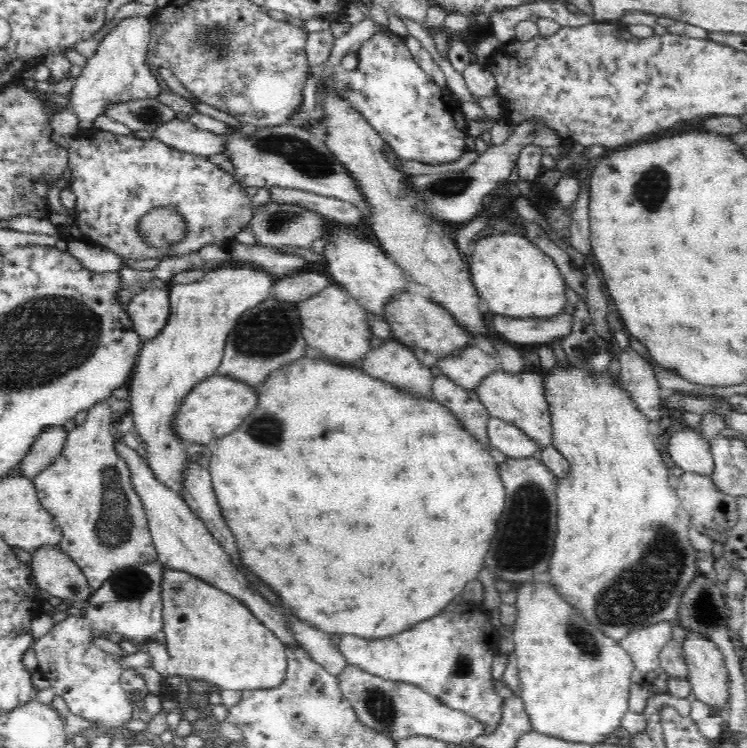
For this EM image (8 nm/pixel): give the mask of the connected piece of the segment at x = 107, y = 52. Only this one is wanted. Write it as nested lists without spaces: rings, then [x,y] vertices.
[[[137,16],[120,20],[102,39],[93,56],[87,58],[87,64],[67,99],[69,112],[76,116],[77,128],[92,128],[94,120],[102,116],[110,104],[153,99],[160,94],[159,81],[147,66],[152,17]]]

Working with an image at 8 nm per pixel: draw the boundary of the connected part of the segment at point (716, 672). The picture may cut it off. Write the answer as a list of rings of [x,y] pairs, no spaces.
[[[686,629],[686,631],[687,635],[682,643],[682,648],[684,649],[684,658],[688,667],[688,676],[686,678],[690,681],[692,692],[696,699],[716,707],[720,714],[725,717],[725,709],[729,698],[729,680],[723,651],[706,635],[699,634],[699,631],[691,629]]]

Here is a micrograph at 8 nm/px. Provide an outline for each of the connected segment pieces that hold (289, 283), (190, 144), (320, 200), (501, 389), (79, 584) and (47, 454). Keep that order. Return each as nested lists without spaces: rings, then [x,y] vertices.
[[[297,272],[292,276],[275,279],[269,296],[278,301],[296,303],[324,290],[331,283],[328,277],[318,272]]]
[[[174,118],[164,122],[162,126],[152,130],[153,138],[185,153],[200,156],[222,154],[226,135],[201,130],[189,120],[182,121]]]
[[[266,186],[266,188],[271,190],[272,203],[296,203],[331,221],[346,222],[356,226],[362,218],[360,208],[342,199],[280,186]]]
[[[504,370],[493,371],[473,388],[477,400],[488,410],[490,417],[498,418],[516,426],[530,439],[535,440],[541,449],[550,446],[550,414],[544,400],[541,378],[530,371],[510,374]]]
[[[41,547],[31,555],[29,568],[40,589],[64,601],[89,600],[93,590],[85,574],[61,548]]]
[[[48,426],[39,434],[28,454],[20,462],[18,466],[20,473],[32,481],[38,472],[42,472],[46,465],[61,454],[66,442],[67,432],[64,428]]]

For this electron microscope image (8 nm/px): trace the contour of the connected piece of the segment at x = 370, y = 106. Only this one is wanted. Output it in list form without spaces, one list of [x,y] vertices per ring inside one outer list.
[[[389,32],[370,36],[356,52],[359,64],[356,70],[336,73],[333,82],[336,91],[347,99],[356,110],[374,127],[402,161],[446,166],[458,160],[466,149],[467,121],[464,119],[458,100],[446,88],[434,83],[428,74],[416,64],[403,37]]]

